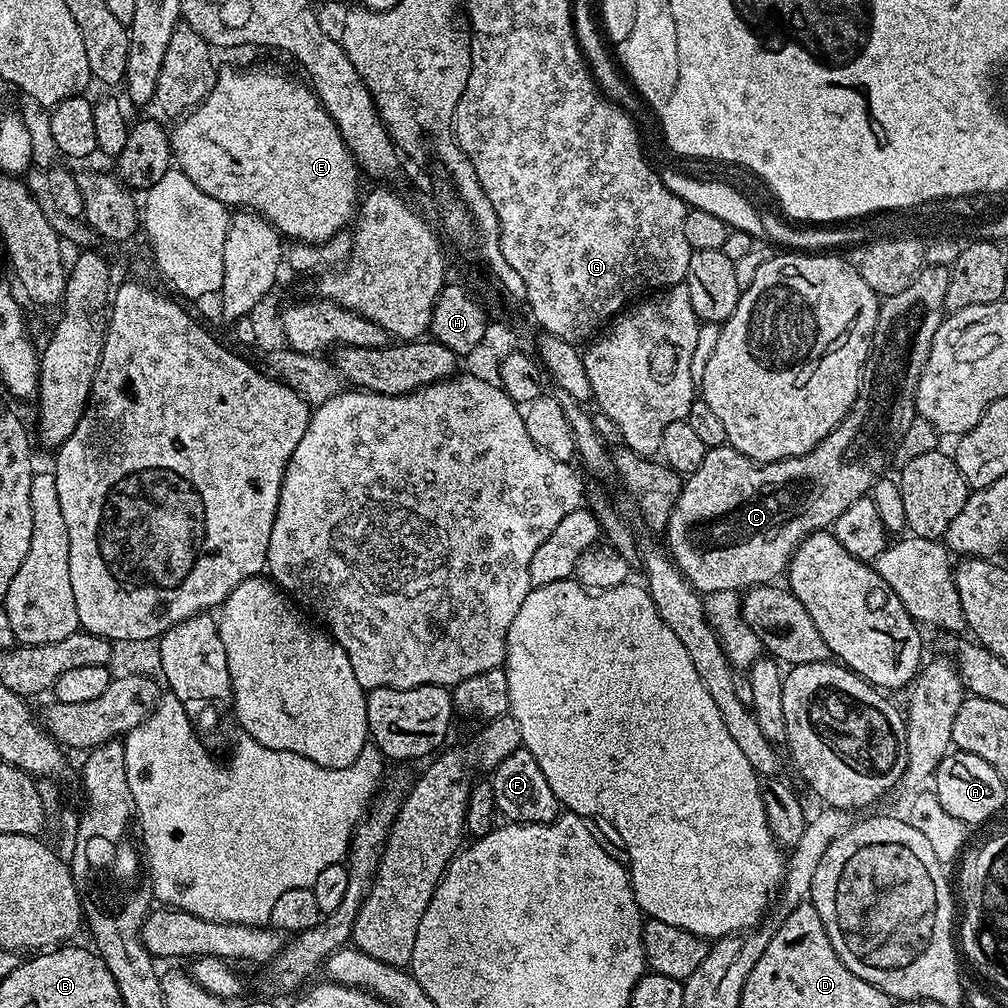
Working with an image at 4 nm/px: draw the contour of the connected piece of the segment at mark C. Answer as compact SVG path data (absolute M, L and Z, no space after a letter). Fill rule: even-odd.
M926 266L916 275L914 282L910 282L910 286L906 286L906 290L898 290L898 294L883 297L876 329L872 335L872 349L868 351L868 361L865 362L864 372L860 375L860 389L856 395L856 401L853 402L852 409L848 411L842 423L833 432L826 434L826 438L822 438L822 442L818 446L814 446L814 450L810 450L806 454L795 456L794 458L775 460L769 464L757 464L755 460L746 458L746 454L734 450L731 444L726 443L721 448L710 448L706 454L706 458L702 458L702 466L698 466L698 470L687 473L668 519L668 527L666 529L668 544L666 543L666 548L670 553L672 563L679 568L680 573L687 578L688 583L697 592L701 594L709 592L739 593L741 590L747 590L758 584L773 583L777 579L775 576L783 577L785 575L788 563L792 561L792 553L796 551L797 546L804 539L812 532L831 529L832 523L836 521L838 514L842 514L842 510L846 510L846 506L854 506L854 502L858 502L863 496L871 493L877 480L881 479L883 472L880 471L887 466L888 460L890 464L896 449L900 447L902 434L906 434L906 430L910 430L910 426L918 418L916 415L916 391L918 390L918 382L920 381L922 370L930 358L934 334L938 330L940 323L944 321L946 315L944 303L946 302L948 274L949 269L947 268Z

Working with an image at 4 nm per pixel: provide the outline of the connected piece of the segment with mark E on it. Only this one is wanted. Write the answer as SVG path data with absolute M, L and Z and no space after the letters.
M221 67L216 73L216 85L212 93L204 99L203 104L187 113L177 123L181 124L176 129L171 129L170 145L175 167L184 172L186 178L190 178L190 182L194 182L194 186L206 190L206 194L210 194L210 198L218 198L218 202L222 202L225 206L240 204L236 206L255 210L263 219L275 227L281 237L288 239L289 236L290 239L296 240L295 242L300 244L325 244L329 238L337 236L337 234L345 231L353 223L354 217L358 212L358 197L361 195L360 180L362 181L362 173L357 168L352 151L346 146L338 126L332 121L327 110L320 107L320 100L316 97L316 93L312 91L311 87L303 79L300 80L295 80L292 76L283 76L280 72L271 72L268 68Z

